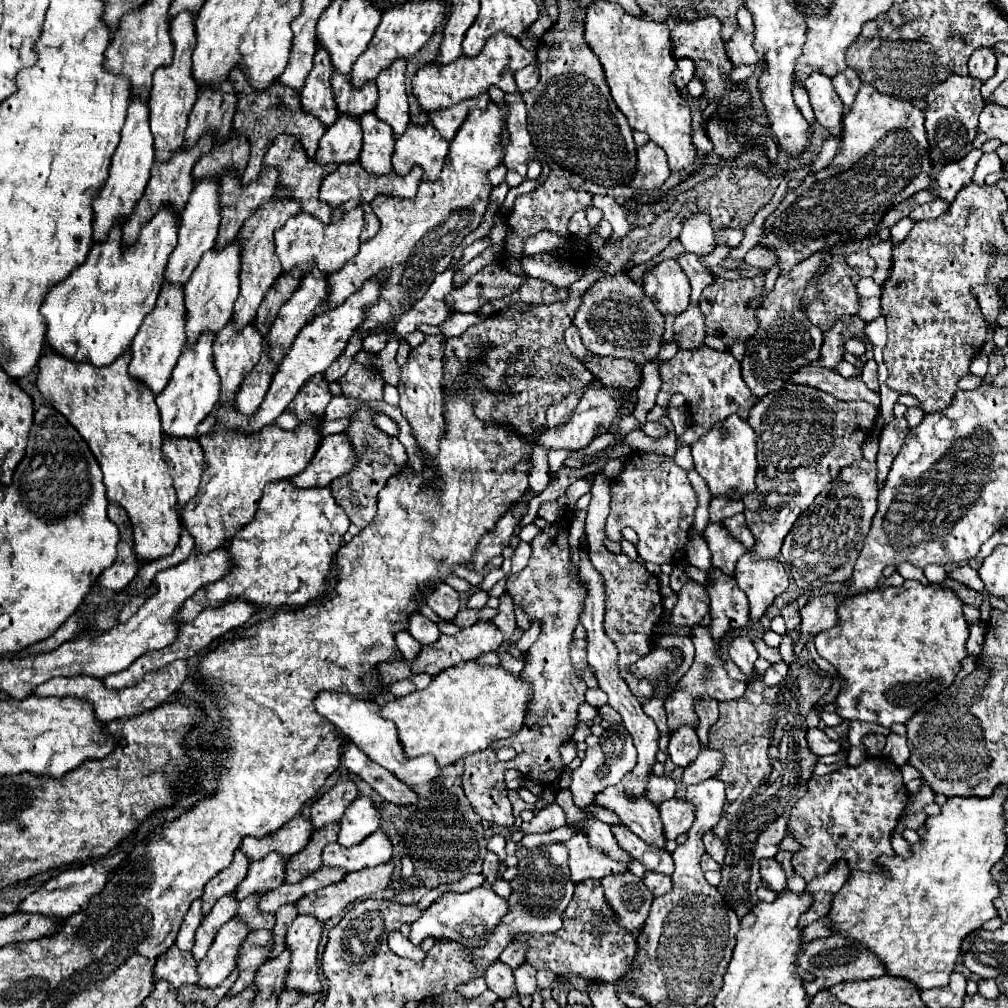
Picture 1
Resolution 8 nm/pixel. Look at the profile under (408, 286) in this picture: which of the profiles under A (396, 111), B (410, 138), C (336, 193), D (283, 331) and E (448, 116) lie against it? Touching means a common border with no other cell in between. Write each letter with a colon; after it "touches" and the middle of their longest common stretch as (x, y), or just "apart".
A: apart
B: touches (441, 168)
C: touches (397, 196)
D: touches (327, 290)
E: touches (467, 116)

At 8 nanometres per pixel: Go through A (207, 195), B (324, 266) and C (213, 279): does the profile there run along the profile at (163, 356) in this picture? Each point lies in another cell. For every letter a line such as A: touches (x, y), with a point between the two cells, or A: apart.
A: touches (174, 284)
B: apart
C: touches (185, 316)

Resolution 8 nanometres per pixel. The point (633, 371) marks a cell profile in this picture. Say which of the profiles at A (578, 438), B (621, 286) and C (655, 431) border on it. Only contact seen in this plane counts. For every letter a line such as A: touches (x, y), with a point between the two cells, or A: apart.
A: touches (616, 388)
B: touches (618, 357)
C: apart

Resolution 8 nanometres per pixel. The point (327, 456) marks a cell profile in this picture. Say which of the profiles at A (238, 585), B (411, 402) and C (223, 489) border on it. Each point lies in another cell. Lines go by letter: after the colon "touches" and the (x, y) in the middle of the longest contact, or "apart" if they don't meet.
A: touches (307, 487)
B: apart
C: touches (310, 461)

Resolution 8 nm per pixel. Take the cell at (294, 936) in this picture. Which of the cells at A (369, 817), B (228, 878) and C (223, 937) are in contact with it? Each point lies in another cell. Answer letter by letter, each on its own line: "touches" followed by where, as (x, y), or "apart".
A: apart
B: apart
C: apart

